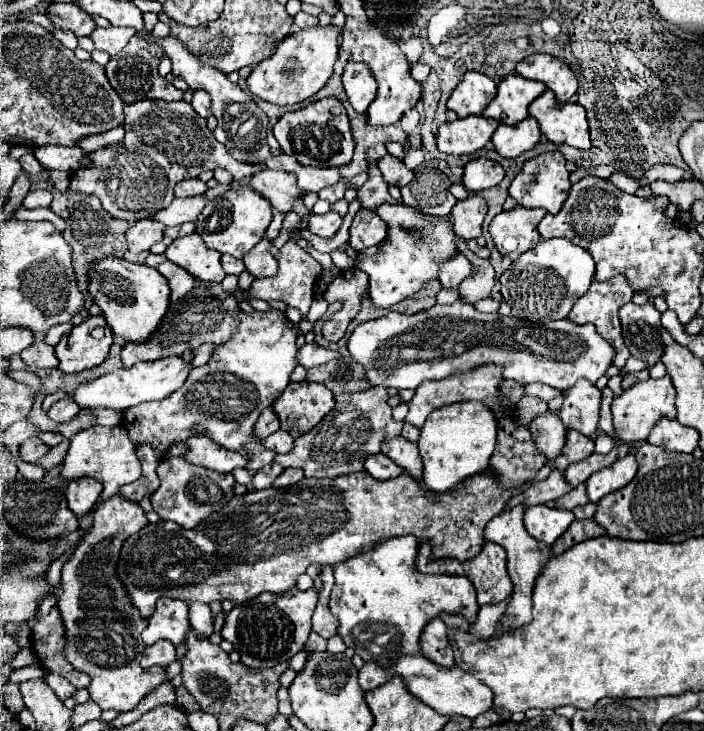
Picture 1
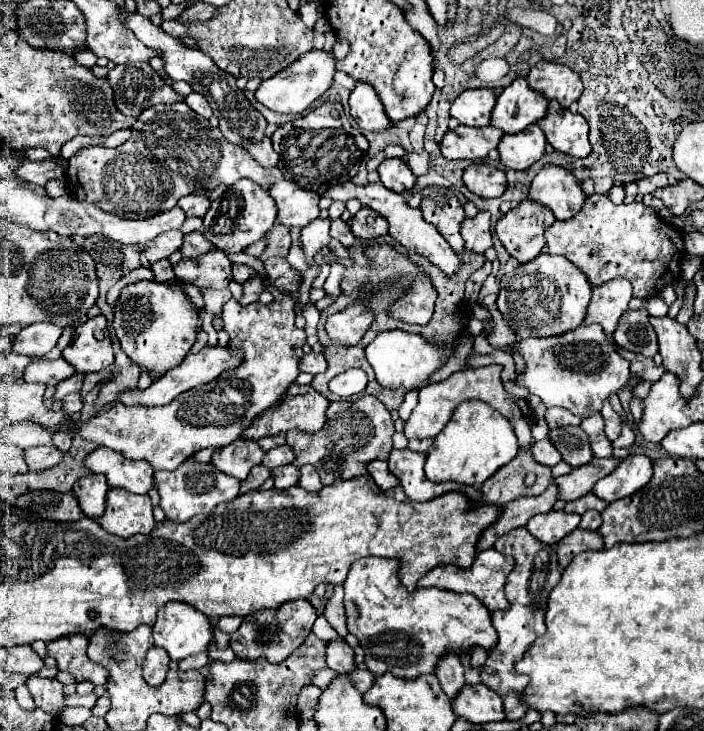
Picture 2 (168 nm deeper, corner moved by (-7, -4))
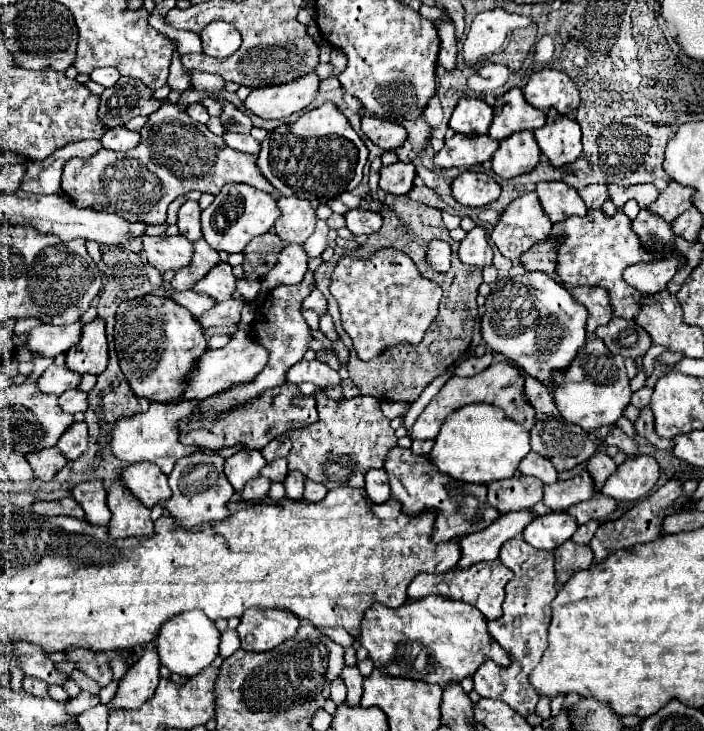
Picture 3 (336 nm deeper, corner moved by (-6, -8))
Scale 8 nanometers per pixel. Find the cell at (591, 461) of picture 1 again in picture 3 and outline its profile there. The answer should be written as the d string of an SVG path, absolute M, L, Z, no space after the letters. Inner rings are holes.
M582 471L568 481L556 481L546 485L542 503L552 511L566 511L572 505L590 499L594 493L596 491L592 487L592 477L588 475L588 471Z

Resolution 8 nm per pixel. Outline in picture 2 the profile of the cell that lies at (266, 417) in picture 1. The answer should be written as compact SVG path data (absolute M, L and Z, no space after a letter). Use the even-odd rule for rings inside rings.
M271 435L271 437L259 439L257 443L259 443L259 447L261 447L263 451L269 451L269 449L273 449L273 447L283 445L283 443L285 443L285 435Z

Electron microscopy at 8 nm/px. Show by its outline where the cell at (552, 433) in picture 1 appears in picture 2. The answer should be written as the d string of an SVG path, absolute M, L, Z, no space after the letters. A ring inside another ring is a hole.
M547 437L541 439L541 441L537 441L537 443L533 443L531 451L533 451L535 461L539 461L541 465L553 467L553 465L557 465L561 461L561 453L553 447L553 443Z

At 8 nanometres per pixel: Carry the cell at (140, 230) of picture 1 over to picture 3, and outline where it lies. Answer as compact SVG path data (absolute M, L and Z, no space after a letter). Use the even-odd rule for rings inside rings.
M182 235L176 237L144 237L144 251L148 257L148 263L156 267L160 273L172 269L178 271L180 267L186 267L188 261L192 261L192 243L184 239Z

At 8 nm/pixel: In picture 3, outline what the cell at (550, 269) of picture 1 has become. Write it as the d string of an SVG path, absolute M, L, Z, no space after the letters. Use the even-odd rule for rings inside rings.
M532 271L532 273L518 275L518 277L506 277L506 279L496 281L490 295L486 297L484 309L486 311L480 321L480 331L482 331L482 341L486 343L488 351L514 361L516 367L520 367L526 375L532 375L534 379L538 379L544 385L546 383L552 385L554 373L566 371L572 363L572 357L586 343L586 315L588 315L586 309L580 307L570 297L570 293L564 289L564 285L560 287L560 283L556 283L546 273Z

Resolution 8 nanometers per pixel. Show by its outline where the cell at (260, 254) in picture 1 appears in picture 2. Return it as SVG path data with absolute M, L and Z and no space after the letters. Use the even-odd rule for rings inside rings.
M255 275L247 283L243 283L243 299L241 299L241 303L243 305L249 305L249 303L259 301L259 295L263 291L265 291L265 283L263 283L263 279L259 275Z

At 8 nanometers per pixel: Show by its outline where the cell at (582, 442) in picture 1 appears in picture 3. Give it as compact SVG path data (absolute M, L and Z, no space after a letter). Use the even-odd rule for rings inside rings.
M526 375L526 397L536 411L536 423L532 427L532 451L542 455L544 459L550 459L558 473L568 471L568 469L588 461L596 453L596 443L594 443L592 435L586 433L582 427L568 423L560 415L554 399L550 397L550 391L540 381L536 381L534 377L528 377L528 375Z

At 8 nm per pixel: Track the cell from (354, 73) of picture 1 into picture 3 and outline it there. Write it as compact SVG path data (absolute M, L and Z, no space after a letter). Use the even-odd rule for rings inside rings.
M362 117L362 131L372 143L376 143L384 151L394 151L402 147L408 137L408 131L402 125L382 121L376 117Z

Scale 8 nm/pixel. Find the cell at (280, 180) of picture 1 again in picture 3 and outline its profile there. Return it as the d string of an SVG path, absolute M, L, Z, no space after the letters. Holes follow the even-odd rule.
M280 197L278 207L282 217L276 221L276 235L288 243L304 243L316 227L316 211L310 201L298 197Z

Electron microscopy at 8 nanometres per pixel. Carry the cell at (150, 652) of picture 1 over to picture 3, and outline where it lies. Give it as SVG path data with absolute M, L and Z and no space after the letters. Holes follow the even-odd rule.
M148 643L146 653L140 659L140 663L134 663L126 671L124 681L120 681L120 687L118 687L114 699L106 705L108 711L138 709L138 707L142 707L144 701L148 701L154 695L154 691L158 687L158 679L160 679L160 673L158 673L160 661L158 661L158 653L154 649L156 649L154 643Z

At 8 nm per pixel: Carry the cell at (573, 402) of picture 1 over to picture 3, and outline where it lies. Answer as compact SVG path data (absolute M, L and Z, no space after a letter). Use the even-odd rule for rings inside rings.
M596 451L596 455L590 457L586 469L588 469L588 473L590 473L592 479L594 479L596 491L600 491L600 489L604 487L604 481L616 471L616 465L614 465L614 461L612 461L606 453Z

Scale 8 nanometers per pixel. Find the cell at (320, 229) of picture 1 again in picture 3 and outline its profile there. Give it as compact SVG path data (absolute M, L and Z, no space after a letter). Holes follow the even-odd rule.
M286 245L278 255L276 265L260 279L262 293L268 295L268 291L272 291L278 285L298 285L308 269L306 261L308 255L302 249L302 245Z

